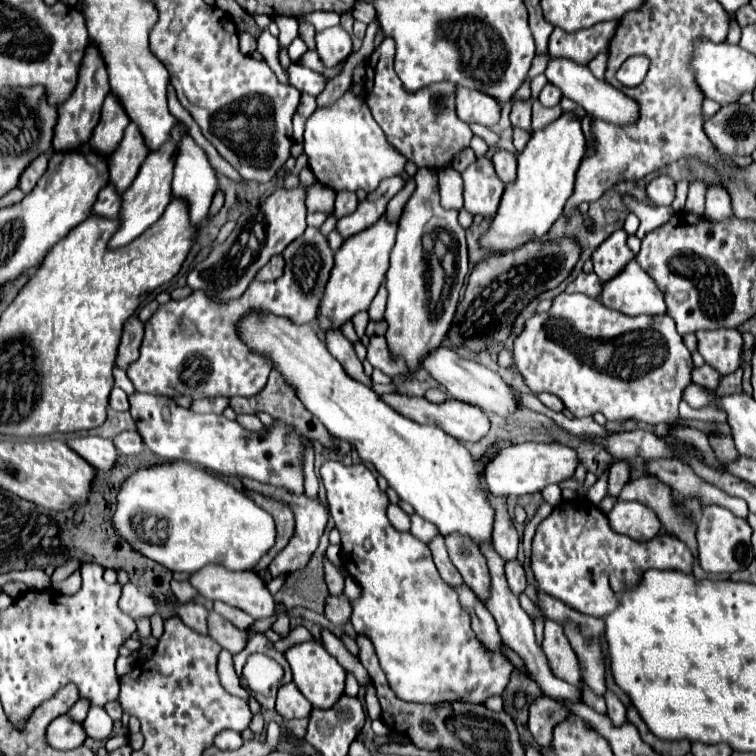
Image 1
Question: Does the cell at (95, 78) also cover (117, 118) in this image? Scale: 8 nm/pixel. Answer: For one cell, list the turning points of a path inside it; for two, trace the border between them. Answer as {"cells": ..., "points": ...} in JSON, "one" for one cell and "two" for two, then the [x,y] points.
{"cells":"two","points":[[89,143],[93,131],[96,129],[96,126],[100,121],[104,100],[111,91]]}

